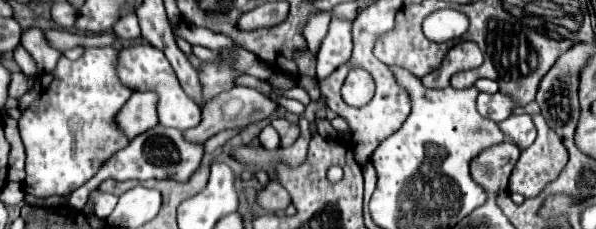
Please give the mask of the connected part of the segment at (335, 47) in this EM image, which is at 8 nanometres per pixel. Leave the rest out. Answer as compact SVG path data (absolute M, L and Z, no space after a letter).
M333 18L319 50L319 76L325 78L335 68L345 64L351 58L351 50L353 50L351 22Z

